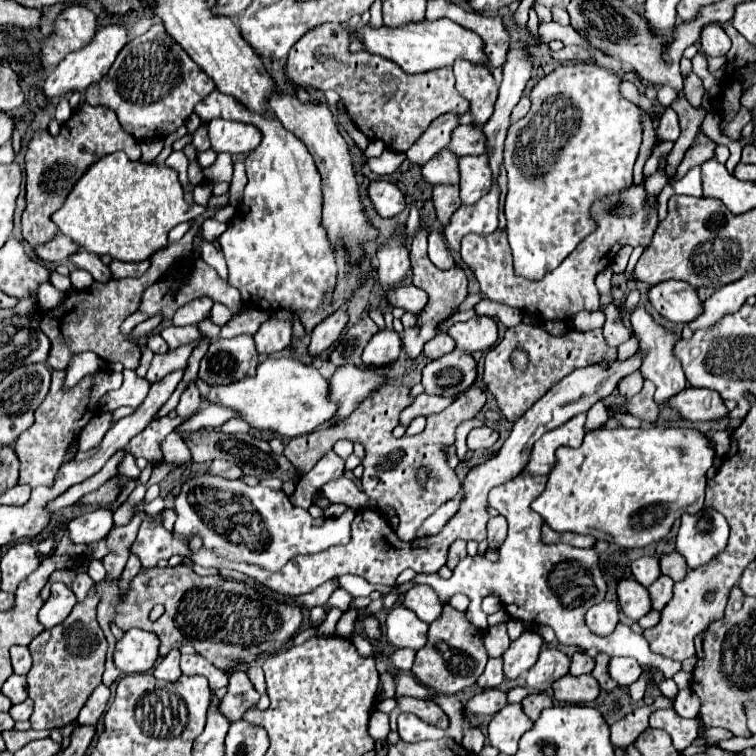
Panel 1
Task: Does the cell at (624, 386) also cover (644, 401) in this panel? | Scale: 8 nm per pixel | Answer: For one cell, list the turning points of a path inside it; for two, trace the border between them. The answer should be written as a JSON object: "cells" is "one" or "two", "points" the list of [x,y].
{"cells":"two","points":[[625,400],[631,399],[634,395],[637,395],[643,389],[643,384],[645,380]]}

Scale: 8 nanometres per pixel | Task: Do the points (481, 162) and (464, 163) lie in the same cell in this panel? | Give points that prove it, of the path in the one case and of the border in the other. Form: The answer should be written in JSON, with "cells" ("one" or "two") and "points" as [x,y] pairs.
{"cells":"one","points":[[473,161]]}

